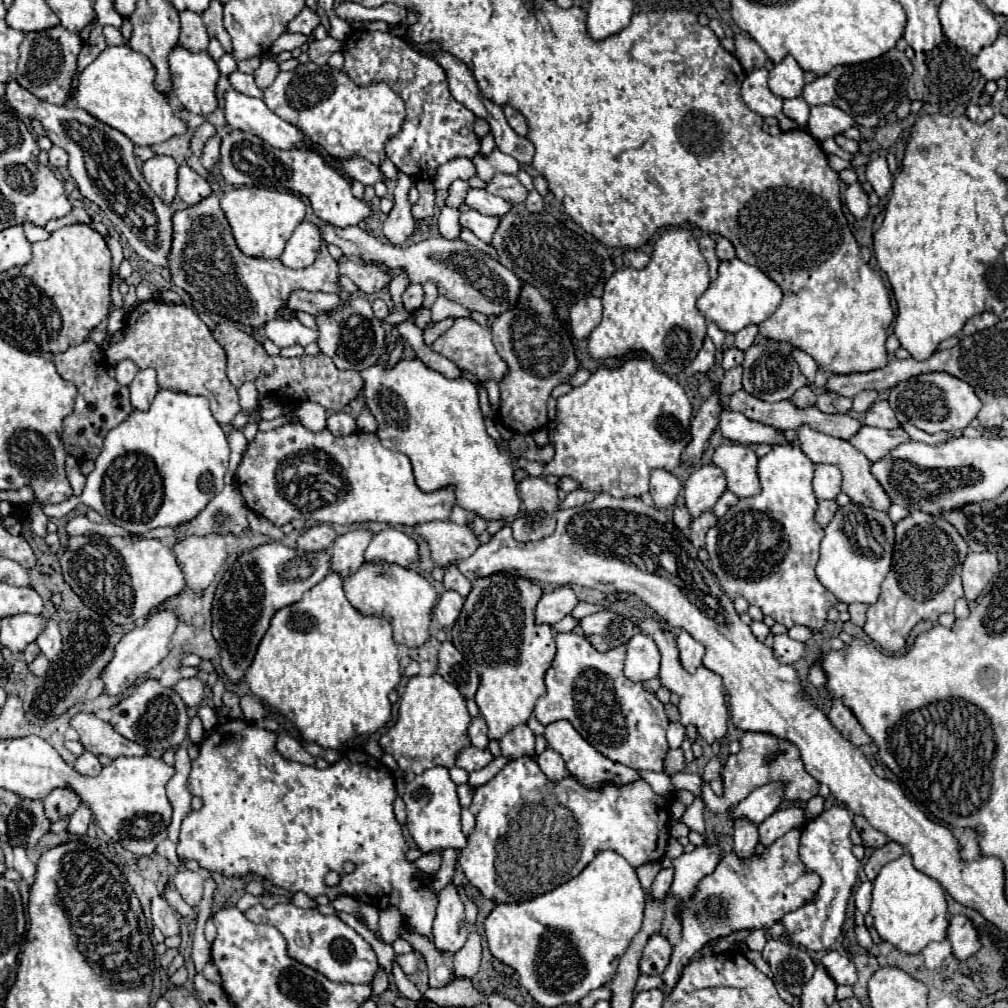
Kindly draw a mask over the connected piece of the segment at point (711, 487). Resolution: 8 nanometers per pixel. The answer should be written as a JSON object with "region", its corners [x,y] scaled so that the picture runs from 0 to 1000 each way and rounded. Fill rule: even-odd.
{"region":[[[698,461],[688,467],[679,479],[679,495],[685,513],[690,515],[698,507],[704,507],[718,487],[720,475],[710,461]]]}

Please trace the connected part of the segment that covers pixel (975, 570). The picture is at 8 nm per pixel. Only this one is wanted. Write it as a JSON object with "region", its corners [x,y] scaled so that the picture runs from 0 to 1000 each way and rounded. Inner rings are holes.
{"region":[[[960,549],[954,563],[956,594],[968,596],[976,582],[983,578],[991,567],[990,555],[984,549]]]}

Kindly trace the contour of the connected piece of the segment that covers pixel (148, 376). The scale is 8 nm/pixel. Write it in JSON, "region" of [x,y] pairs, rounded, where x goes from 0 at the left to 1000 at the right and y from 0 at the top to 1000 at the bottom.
{"region":[[[141,366],[129,382],[131,404],[137,408],[147,408],[155,390],[157,390],[157,382],[155,382],[153,366]]]}

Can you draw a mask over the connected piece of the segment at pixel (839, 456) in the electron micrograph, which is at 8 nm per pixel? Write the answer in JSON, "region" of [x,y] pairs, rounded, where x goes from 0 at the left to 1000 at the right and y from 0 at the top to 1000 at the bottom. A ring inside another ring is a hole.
{"region":[[[800,422],[792,428],[792,438],[794,438],[796,447],[806,455],[806,459],[823,459],[823,461],[829,461],[835,467],[835,489],[839,489],[845,499],[857,501],[857,503],[865,503],[865,505],[881,509],[885,499],[879,493],[877,485],[871,481],[871,477],[867,477],[867,473],[863,469],[863,457],[859,455],[857,449],[847,445],[837,436],[829,436],[829,434],[812,430],[812,428],[808,428],[808,426],[800,424]]]}

